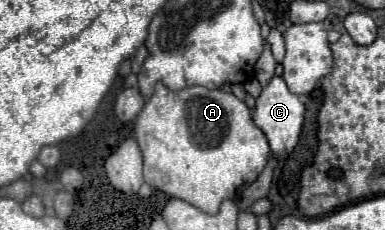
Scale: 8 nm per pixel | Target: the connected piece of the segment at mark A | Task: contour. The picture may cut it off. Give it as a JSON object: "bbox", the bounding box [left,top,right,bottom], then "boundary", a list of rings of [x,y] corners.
{"bbox":[135,82,269,214],"boundary":[[[157,82],[153,96],[145,102],[135,120],[135,140],[143,152],[145,182],[151,188],[165,192],[171,198],[185,200],[207,214],[217,214],[223,200],[237,200],[241,190],[257,180],[269,158],[269,142],[263,130],[253,122],[249,106],[231,92],[209,90],[203,86],[169,90]]]}

